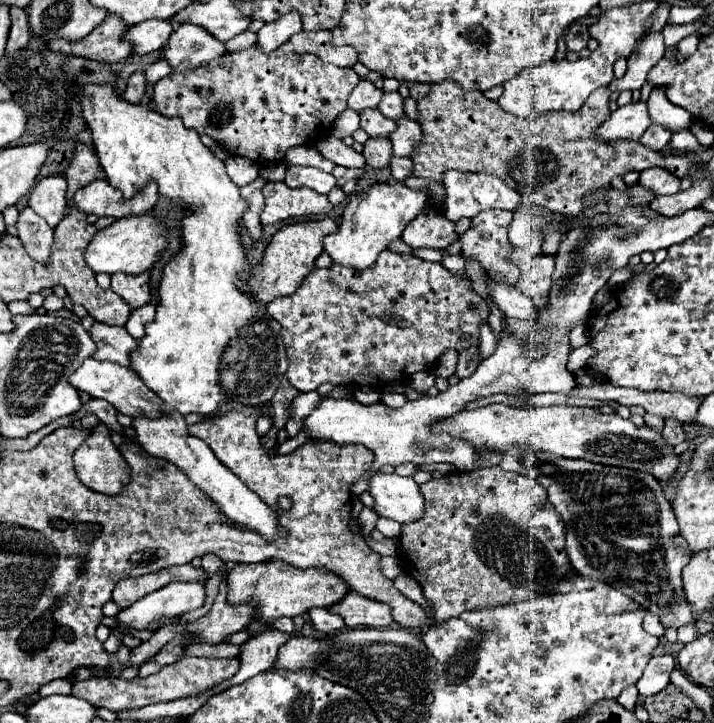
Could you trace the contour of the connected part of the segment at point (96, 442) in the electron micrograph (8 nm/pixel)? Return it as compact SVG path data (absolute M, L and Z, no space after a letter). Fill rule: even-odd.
M99 424L75 450L75 472L79 480L101 494L119 494L129 482L129 466L111 442L109 428Z

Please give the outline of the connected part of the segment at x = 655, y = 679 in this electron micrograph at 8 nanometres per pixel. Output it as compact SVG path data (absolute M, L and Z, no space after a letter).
M671 654L653 656L637 682L637 690L641 696L653 696L661 692L669 684L669 674L675 668L675 660Z

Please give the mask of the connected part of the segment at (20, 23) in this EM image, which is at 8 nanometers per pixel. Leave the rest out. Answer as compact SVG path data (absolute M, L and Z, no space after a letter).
M13 6L11 10L11 32L9 32L9 40L7 40L7 54L19 52L27 46L31 32L29 32L29 22L27 22L27 10L21 10L19 6Z

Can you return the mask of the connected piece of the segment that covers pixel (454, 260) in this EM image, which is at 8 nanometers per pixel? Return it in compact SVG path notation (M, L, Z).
M443 252L443 266L447 270L453 270L455 274L465 274L465 260L461 254L451 256L449 252Z

